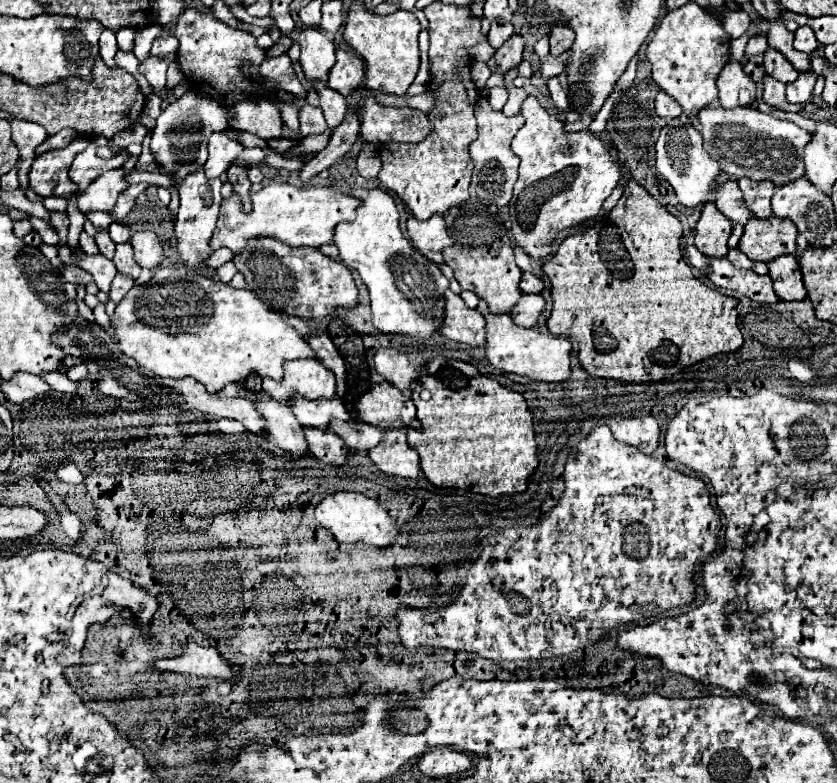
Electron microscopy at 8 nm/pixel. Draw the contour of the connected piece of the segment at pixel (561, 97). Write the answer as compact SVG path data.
M552 76L552 78L546 80L546 84L548 84L548 90L550 90L550 96L552 96L554 104L558 108L562 108L562 110L568 110L568 98L566 98L566 92L564 92L564 88L560 84L560 78Z

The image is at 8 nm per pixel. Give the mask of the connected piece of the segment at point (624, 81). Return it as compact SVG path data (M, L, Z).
M637 54L628 64L625 72L620 76L615 85L615 91L626 90L632 86L636 77L637 65L639 62L639 55Z

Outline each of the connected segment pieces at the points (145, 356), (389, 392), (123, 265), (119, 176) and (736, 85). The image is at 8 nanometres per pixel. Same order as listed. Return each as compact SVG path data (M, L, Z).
M182 274L178 280L166 280L160 284L136 284L132 292L128 292L116 306L110 324L120 350L134 358L138 366L154 372L160 378L192 376L204 384L208 392L218 392L226 384L246 378L250 372L280 380L282 360L314 356L304 338L276 312L266 308L266 304L262 304L254 292L232 288L230 284L202 274Z
M388 382L374 384L370 392L366 392L356 402L356 412L360 420L374 424L378 428L404 428L404 426L418 426L416 422L416 406L400 392L396 386Z
M130 242L116 244L116 254L114 254L112 262L116 264L118 272L122 272L122 274L130 274L132 278L138 278L138 274L140 274L140 266L132 260L132 244L130 244Z
M114 168L104 172L102 176L98 176L98 180L94 180L84 194L78 198L78 208L82 212L88 210L102 210L102 212L112 212L116 198L130 186L128 184L128 170L122 168Z
M730 60L722 68L720 76L716 78L716 84L718 84L720 106L724 106L724 108L750 106L756 100L756 84L744 72L740 62Z

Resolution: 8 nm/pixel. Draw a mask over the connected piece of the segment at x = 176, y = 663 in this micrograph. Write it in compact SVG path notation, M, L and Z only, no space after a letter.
M198 644L184 646L184 652L180 656L156 660L154 668L196 674L206 678L222 678L222 680L234 680L236 676L236 670L232 670L230 664L222 660L216 648L204 648Z

